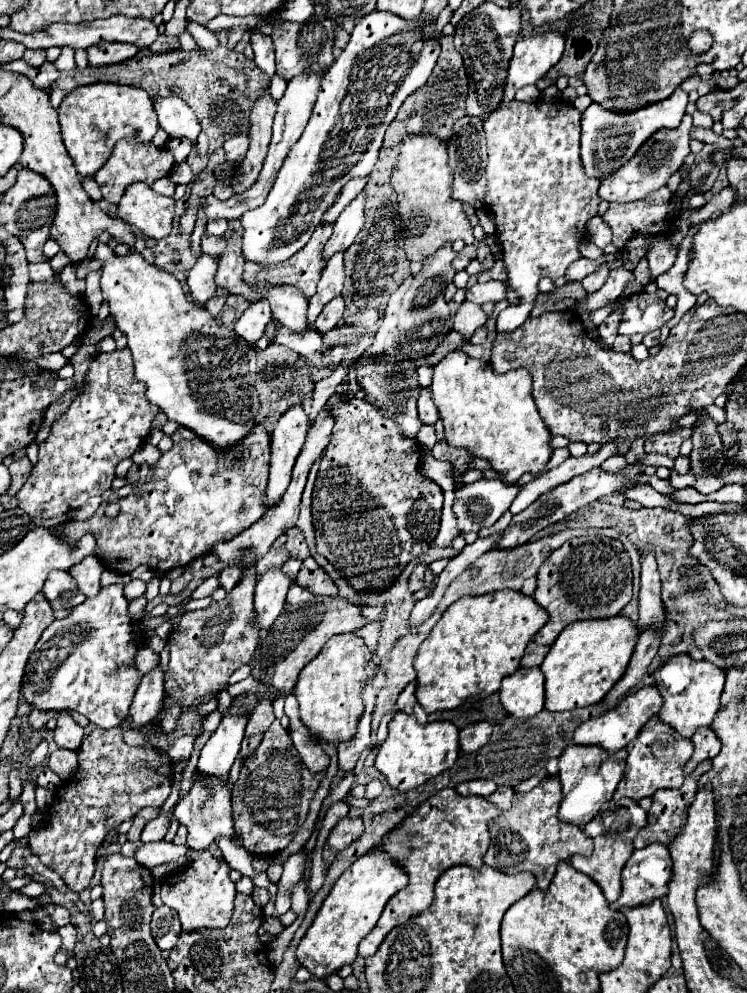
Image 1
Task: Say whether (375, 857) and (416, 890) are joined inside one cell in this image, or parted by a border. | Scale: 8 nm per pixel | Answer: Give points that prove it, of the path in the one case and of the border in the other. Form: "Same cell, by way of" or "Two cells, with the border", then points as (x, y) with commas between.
Two cells, with the border (358, 946), (378, 923), (388, 900), (394, 894), (403, 890), (409, 882), (404, 867), (397, 860), (393, 860), (388, 852), (377, 845)

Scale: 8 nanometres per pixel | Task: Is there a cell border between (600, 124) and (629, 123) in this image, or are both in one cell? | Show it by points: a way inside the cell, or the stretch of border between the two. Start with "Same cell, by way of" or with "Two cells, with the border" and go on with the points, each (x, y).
Same cell, by way of (616, 121)

